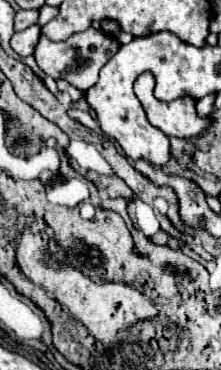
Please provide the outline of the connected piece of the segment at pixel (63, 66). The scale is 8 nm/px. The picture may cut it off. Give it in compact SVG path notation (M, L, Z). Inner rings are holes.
M89 27L87 31L77 33L77 35L69 37L67 41L59 41L59 43L49 41L45 35L41 35L37 49L35 49L35 59L37 59L37 65L49 77L65 79L69 85L73 85L81 91L87 91L89 87L93 87L97 83L101 67L119 51L119 47L121 47L121 43L113 35L107 35L103 31Z

